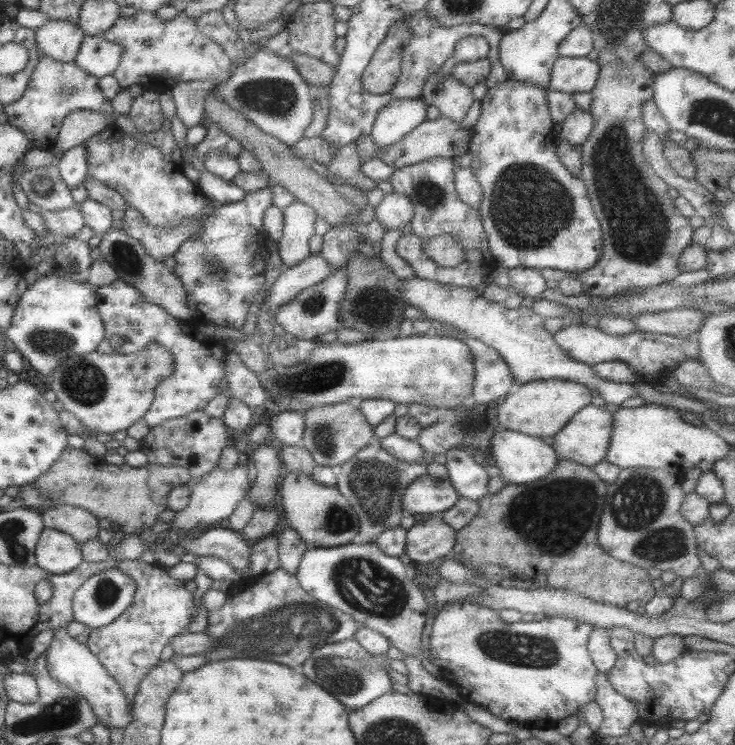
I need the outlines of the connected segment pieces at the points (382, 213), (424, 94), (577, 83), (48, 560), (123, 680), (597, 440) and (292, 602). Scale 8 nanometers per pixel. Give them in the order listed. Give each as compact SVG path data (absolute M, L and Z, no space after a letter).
M384 194L375 206L373 218L381 224L384 231L401 229L412 217L412 202L402 194Z
M435 70L423 78L420 99L437 109L440 117L459 123L466 115L473 96L471 87L451 78L451 72L439 73Z
M558 57L551 68L548 89L561 93L590 92L598 68L592 57Z
M44 528L34 547L34 564L51 574L73 570L82 561L80 544L63 532Z
M135 560L117 561L115 569L128 576L134 582L134 594L130 595L129 604L113 622L99 628L86 630L88 647L105 671L115 679L127 699L129 715L132 712L133 695L145 673L159 661L163 646L176 634L188 626L193 616L191 586L181 584L169 578L167 568L162 565L145 564Z
M591 403L577 410L565 426L562 426L561 430L552 436L551 446L559 460L573 462L587 468L592 468L603 461L611 434L611 414L604 406L594 406Z
M283 569L252 577L240 576L231 582L224 592L226 600L219 610L207 613L205 633L213 641L213 650L205 654L215 654L217 660L225 658L265 658L265 662L281 662L291 670L301 672L299 664L307 658L312 650L351 639L356 633L357 623L349 615L334 610L311 598L299 586L296 576L286 573Z

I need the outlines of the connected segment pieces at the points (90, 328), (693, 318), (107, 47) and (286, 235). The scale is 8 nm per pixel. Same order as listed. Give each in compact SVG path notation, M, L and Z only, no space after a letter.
M42 273L19 295L4 337L33 370L49 376L63 358L93 352L102 341L105 330L96 306L95 289L87 282Z
M681 307L653 312L653 314L641 314L631 318L630 321L637 326L639 332L669 334L681 338L681 336L697 333L697 328L705 316L697 309Z
M101 35L84 36L74 57L74 64L85 73L100 79L116 70L122 49Z
M299 201L283 208L281 236L275 241L276 251L284 269L290 268L310 255L309 238L313 236L315 211Z

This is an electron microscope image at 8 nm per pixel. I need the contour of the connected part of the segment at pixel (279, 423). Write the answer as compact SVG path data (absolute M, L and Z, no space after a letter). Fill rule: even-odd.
M289 411L275 414L268 424L273 438L279 445L295 446L300 444L304 427L304 411Z

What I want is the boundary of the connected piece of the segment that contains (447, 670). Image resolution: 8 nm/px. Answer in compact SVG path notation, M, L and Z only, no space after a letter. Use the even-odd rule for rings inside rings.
M454 601L436 609L429 634L428 664L437 667L440 680L457 690L464 703L486 708L495 718L525 726L525 728L554 728L565 716L571 716L595 696L595 674L586 649L586 642L593 626L579 620L547 617L536 621L506 623L489 608Z

